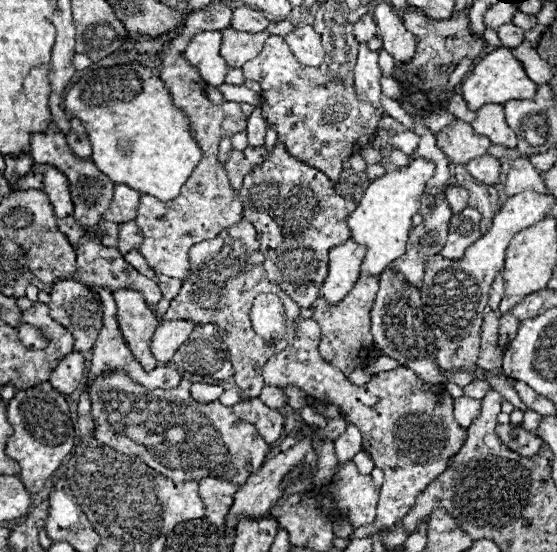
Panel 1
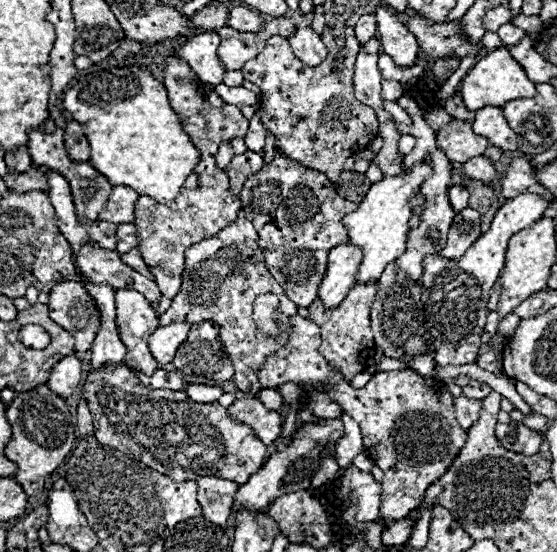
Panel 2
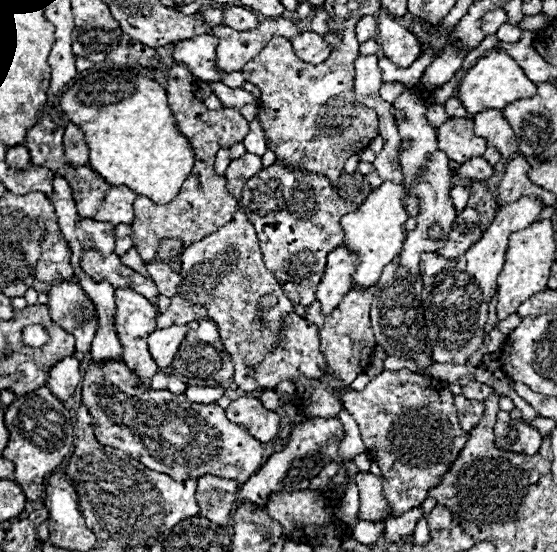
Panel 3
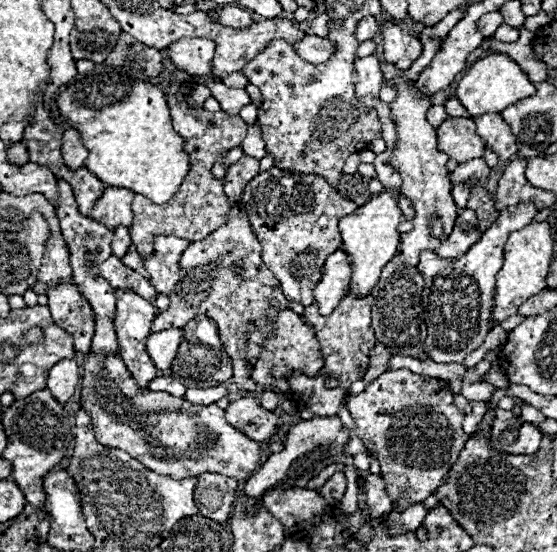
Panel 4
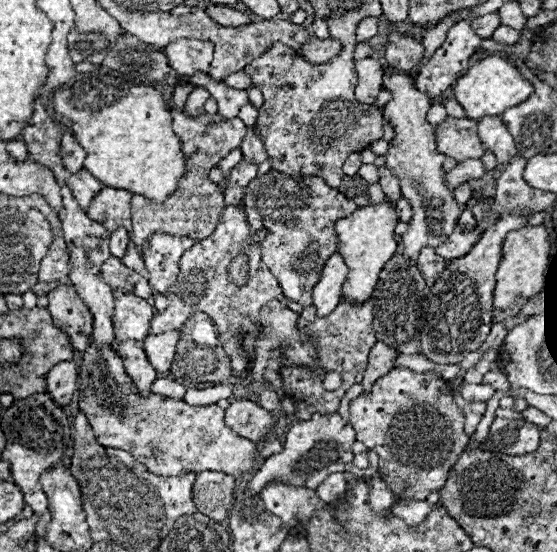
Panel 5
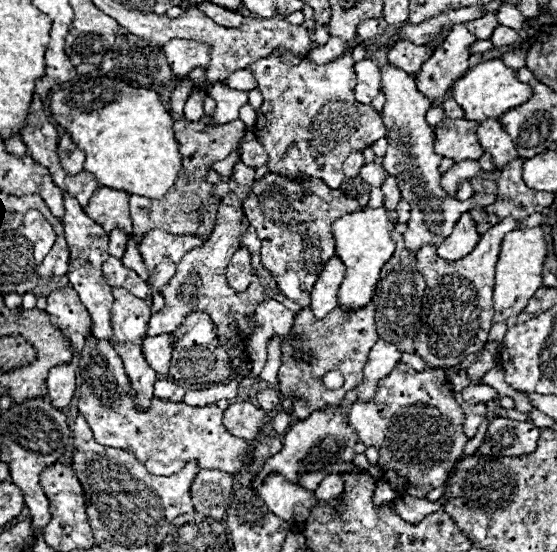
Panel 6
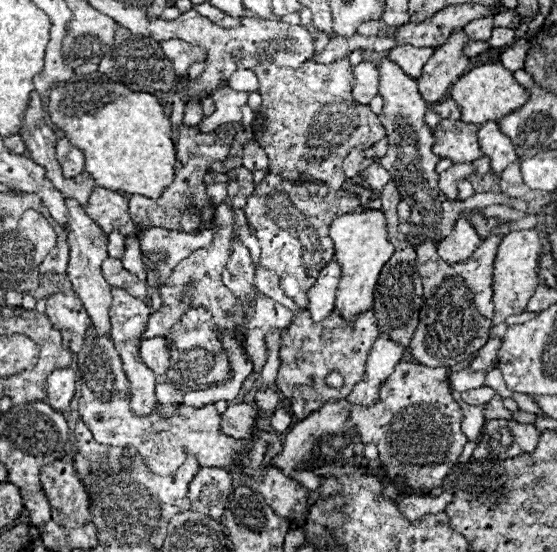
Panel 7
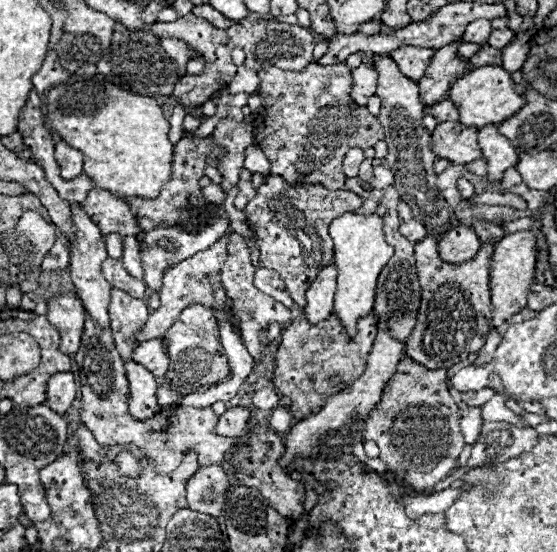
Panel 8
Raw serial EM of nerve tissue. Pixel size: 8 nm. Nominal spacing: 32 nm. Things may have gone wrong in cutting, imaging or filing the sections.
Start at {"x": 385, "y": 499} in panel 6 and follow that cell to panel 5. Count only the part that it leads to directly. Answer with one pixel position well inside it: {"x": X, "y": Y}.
{"x": 381, "y": 499}

